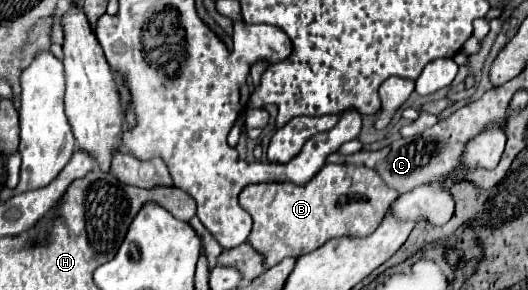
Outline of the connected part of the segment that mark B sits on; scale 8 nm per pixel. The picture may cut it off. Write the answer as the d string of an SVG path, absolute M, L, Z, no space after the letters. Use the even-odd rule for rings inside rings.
M325 164L305 186L289 182L249 184L241 190L239 204L253 218L247 242L263 254L263 266L271 268L283 258L313 252L331 238L371 234L397 196L399 192L387 188L375 170Z

